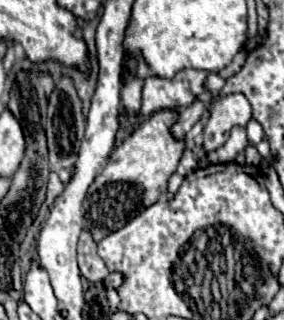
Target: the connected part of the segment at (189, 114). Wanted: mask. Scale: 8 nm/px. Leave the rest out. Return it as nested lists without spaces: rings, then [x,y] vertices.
[[[196,101],[196,103],[188,105],[186,109],[182,109],[182,111],[178,113],[178,117],[176,117],[176,123],[170,127],[172,137],[174,137],[174,139],[184,139],[186,133],[194,127],[194,123],[202,117],[204,109],[206,109],[206,105],[204,105],[202,101]]]

